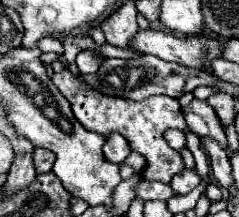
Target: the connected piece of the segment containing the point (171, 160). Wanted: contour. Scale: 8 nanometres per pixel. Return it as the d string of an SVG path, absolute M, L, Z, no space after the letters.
M67 69L63 73L55 73L51 81L61 91L61 95L67 97L77 121L87 131L95 131L103 137L109 137L111 133L119 133L129 141L133 151L137 151L145 157L147 165L143 169L143 179L169 184L174 175L185 169L185 163L183 163L183 157L179 155L179 151L171 149L167 145L167 141L163 139L163 133L167 129L189 131L189 127L185 125L181 105L179 105L177 99L165 97L165 95L155 95L155 97L149 97L149 99L143 99L143 101L107 97L107 95L101 95L97 91L91 91L85 83L81 83L77 79L77 75L73 75Z

